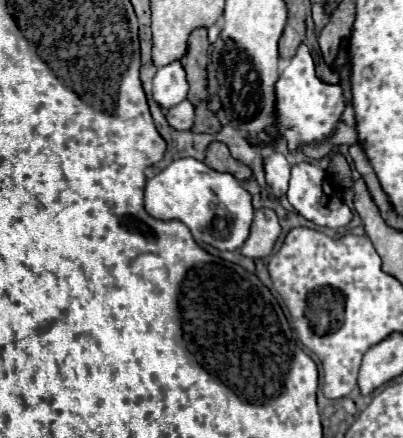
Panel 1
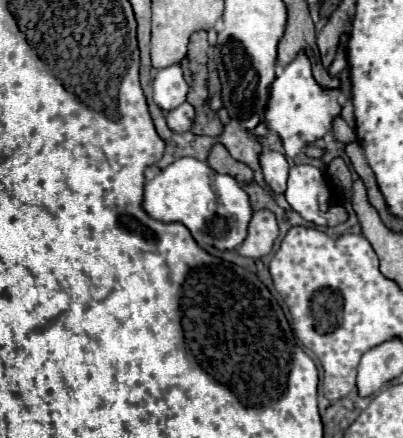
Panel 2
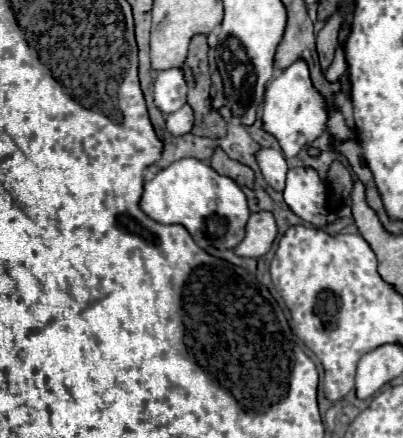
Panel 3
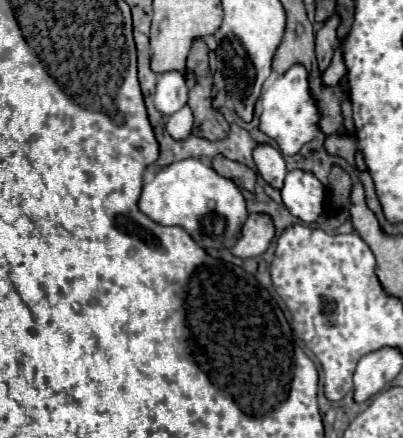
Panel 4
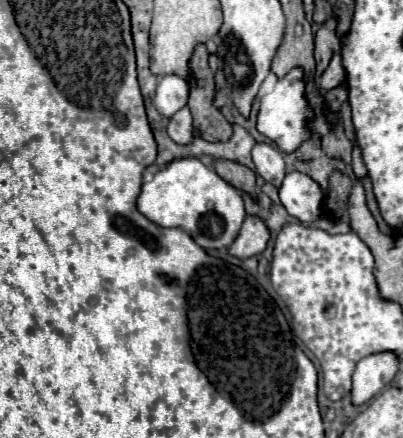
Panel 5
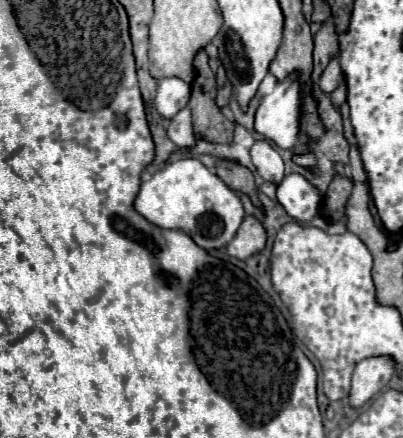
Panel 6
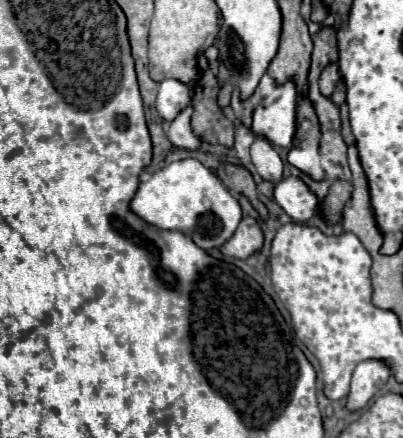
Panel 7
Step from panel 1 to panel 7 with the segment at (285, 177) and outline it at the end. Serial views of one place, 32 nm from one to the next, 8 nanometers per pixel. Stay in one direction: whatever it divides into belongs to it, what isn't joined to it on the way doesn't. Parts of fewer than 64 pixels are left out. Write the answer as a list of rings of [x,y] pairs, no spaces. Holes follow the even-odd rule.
[[[256,138],[252,148],[250,148],[250,154],[252,154],[252,162],[254,162],[258,174],[264,180],[270,180],[274,184],[282,180],[284,162],[266,138]]]

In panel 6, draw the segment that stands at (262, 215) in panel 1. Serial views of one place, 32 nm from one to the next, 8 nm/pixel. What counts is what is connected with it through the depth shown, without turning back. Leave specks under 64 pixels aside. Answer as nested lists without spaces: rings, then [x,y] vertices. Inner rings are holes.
[[[246,216],[240,230],[236,232],[234,240],[226,246],[226,252],[234,258],[246,260],[252,254],[262,252],[264,246],[266,246],[266,230],[264,230],[262,222],[254,216]]]

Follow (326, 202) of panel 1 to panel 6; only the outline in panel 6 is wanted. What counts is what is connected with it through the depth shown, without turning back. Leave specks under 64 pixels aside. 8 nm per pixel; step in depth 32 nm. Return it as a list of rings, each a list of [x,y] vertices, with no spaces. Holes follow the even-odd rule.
[[[288,174],[278,186],[278,202],[298,222],[310,222],[320,212],[320,192],[302,174]]]

